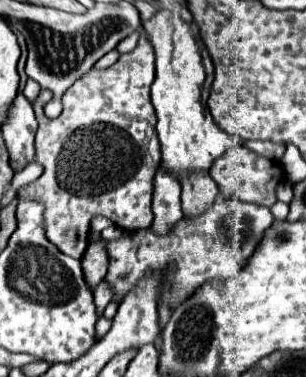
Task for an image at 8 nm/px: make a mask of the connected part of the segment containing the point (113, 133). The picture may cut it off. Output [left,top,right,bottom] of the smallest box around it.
[17,32,161,258]

